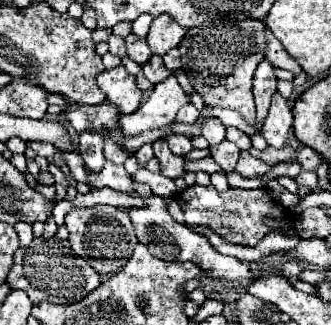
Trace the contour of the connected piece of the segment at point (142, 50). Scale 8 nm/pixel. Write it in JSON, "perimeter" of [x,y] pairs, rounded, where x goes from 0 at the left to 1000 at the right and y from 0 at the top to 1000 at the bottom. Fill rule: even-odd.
{"perimeter":[[[393,102],[393,108],[381,114],[381,163],[387,163],[387,175],[393,175],[399,188],[411,188],[411,194],[423,194],[423,200],[435,200],[435,194],[459,175],[441,126],[423,120],[423,114],[411,114],[405,102]]]}

